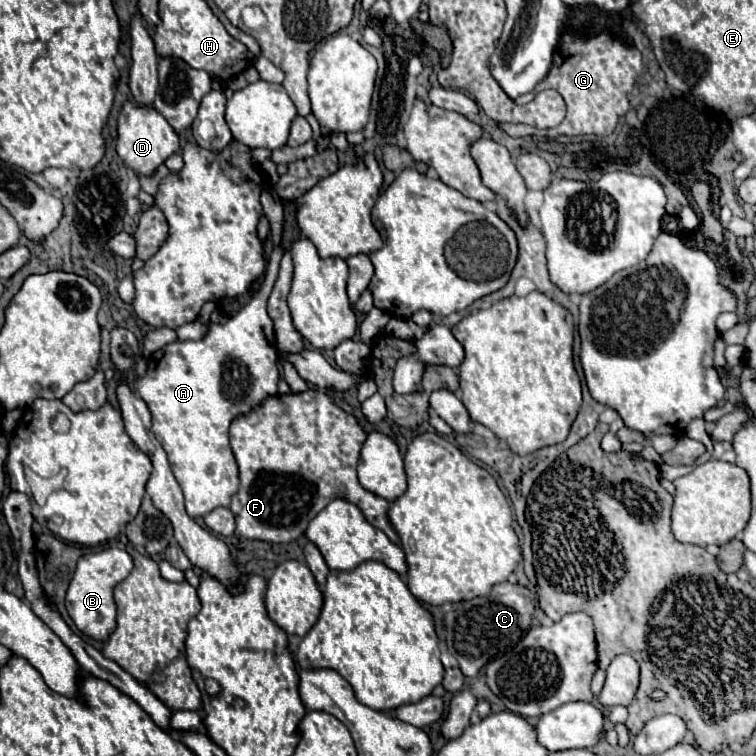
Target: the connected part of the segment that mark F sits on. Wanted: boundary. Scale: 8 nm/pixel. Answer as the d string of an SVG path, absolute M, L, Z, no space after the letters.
M307 390L299 394L291 392L285 396L277 394L273 398L267 398L267 402L257 406L253 412L233 420L229 434L231 434L231 450L239 464L239 478L241 478L239 492L231 498L229 506L231 512L235 514L237 534L251 540L265 540L275 544L297 540L307 528L307 522L317 512L321 512L331 498L345 496L347 500L351 500L361 508L369 524L383 530L393 544L399 544L399 536L387 516L389 502L365 490L357 480L357 462L367 434L361 430L359 422L343 408L339 408L325 392Z

